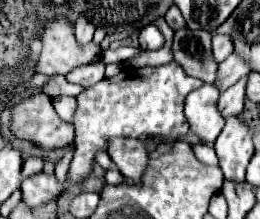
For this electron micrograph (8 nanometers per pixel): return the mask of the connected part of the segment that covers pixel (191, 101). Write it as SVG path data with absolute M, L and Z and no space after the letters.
M202 84L198 90L188 94L184 114L190 124L190 130L198 134L206 144L214 144L225 125L225 119L216 112L216 100L220 92L214 84Z

